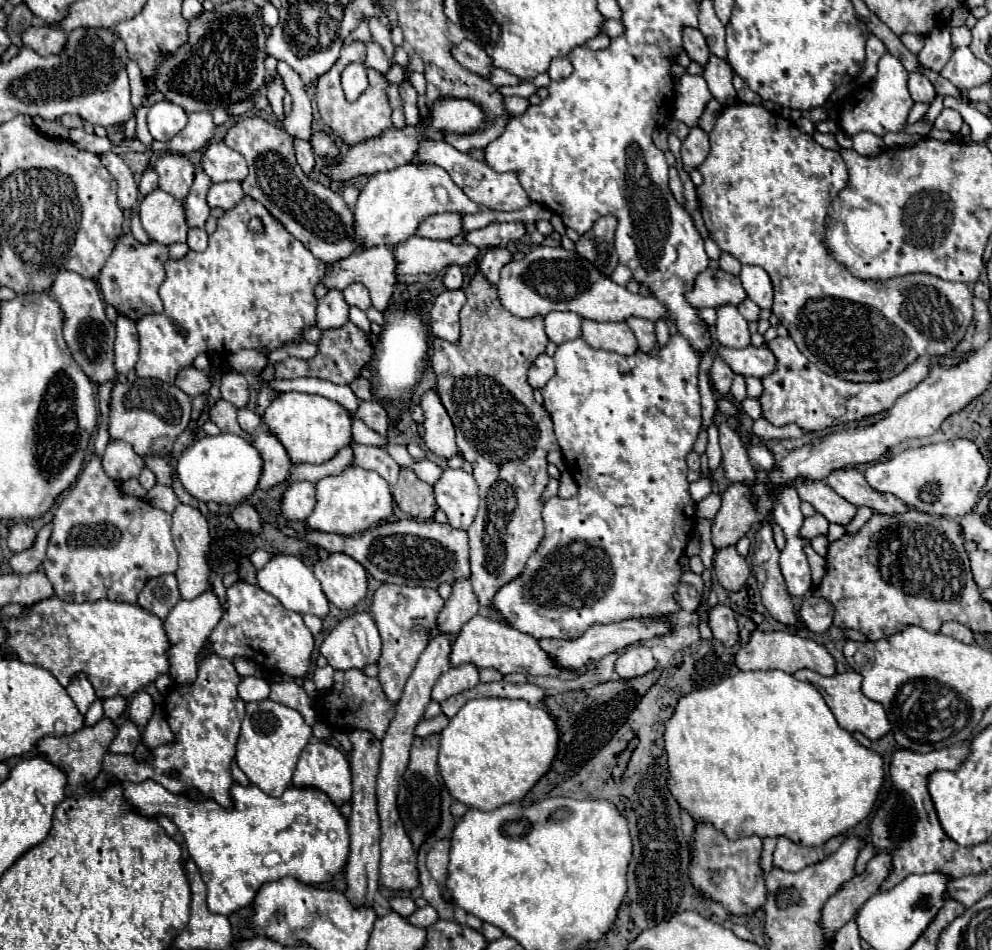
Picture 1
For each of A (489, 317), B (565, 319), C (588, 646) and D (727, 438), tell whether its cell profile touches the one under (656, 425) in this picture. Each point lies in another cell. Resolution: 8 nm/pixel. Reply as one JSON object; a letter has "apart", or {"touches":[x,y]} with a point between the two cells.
{"A":{"touches":[527,559]},"B":{"touches":[568,340]},"C":{"touches":[594,624]},"D":"apart"}

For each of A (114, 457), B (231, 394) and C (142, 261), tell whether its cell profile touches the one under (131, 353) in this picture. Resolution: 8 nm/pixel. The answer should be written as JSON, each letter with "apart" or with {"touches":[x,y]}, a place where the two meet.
{"A":"apart","B":"apart","C":{"touches":[127,317]}}

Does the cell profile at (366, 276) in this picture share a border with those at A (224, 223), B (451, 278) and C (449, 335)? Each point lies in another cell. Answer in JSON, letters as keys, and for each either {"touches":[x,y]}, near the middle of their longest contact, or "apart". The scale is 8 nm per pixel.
{"A":{"touches":[325,273]},"B":"apart","C":"apart"}

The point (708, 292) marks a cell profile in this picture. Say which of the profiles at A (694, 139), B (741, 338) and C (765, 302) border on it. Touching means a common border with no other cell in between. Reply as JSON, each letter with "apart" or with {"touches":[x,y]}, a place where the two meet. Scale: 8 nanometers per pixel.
{"A":"apart","B":{"touches":[726,303]},"C":{"touches":[742,286]}}

